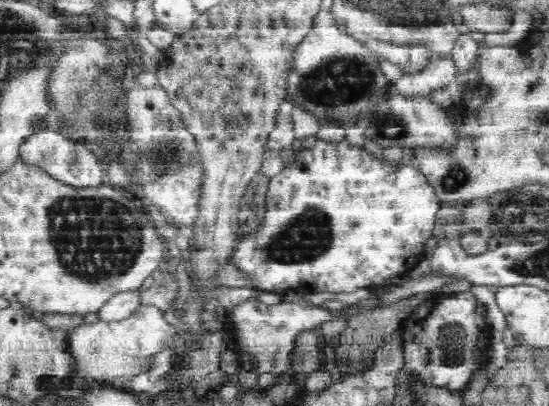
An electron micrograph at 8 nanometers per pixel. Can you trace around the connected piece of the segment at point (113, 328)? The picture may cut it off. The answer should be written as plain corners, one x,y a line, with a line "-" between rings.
140,304
138,308
124,318
118,320
102,320
92,324
82,324
74,328
72,334
72,354
74,358
74,371
82,378
101,379
112,386
125,388
128,380
136,374
148,372
155,365
155,354
166,350
166,343
173,340
177,335
177,330
164,318
164,310
153,304

